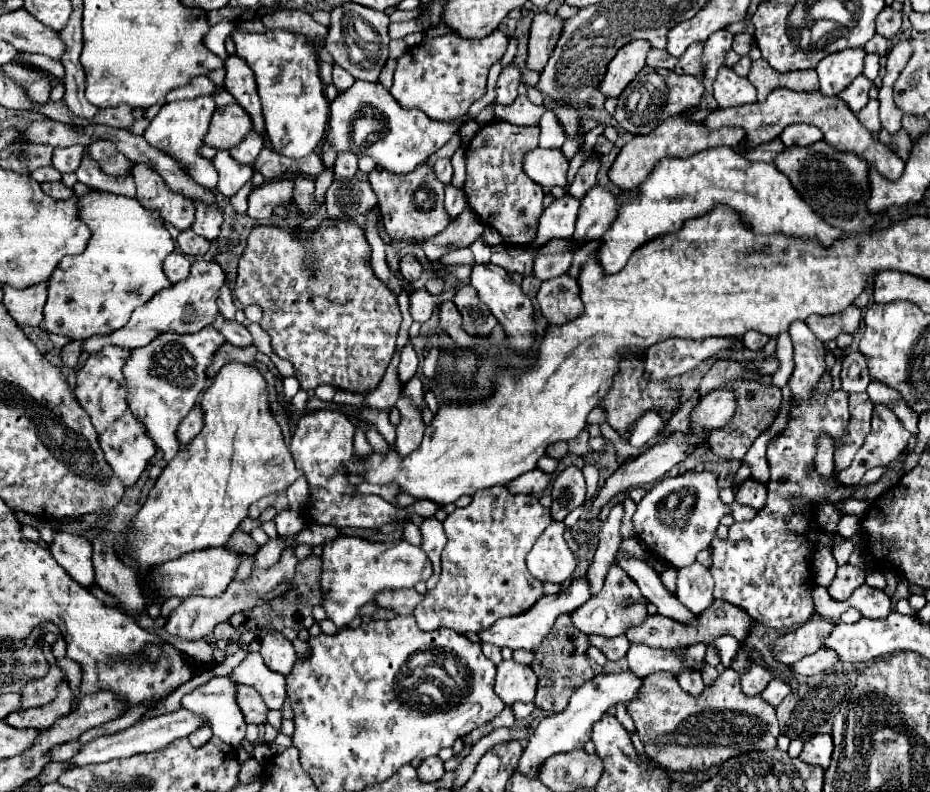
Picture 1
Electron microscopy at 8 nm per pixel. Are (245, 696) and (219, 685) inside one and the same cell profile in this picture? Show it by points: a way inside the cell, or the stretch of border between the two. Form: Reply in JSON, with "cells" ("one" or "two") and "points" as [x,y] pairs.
{"cells":"two","points":[[237,685],[236,702],[238,703],[238,706],[240,707],[244,720],[247,722],[247,724]]}

